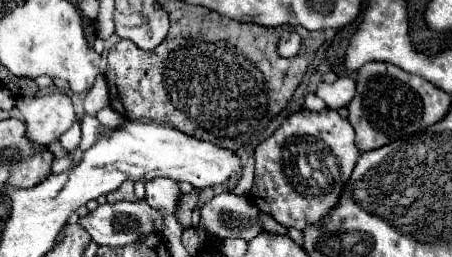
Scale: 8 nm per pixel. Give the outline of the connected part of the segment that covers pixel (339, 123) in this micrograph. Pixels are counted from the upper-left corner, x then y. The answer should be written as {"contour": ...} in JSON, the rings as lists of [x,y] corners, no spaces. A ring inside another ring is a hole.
{"contour":[[[327,108],[319,114],[299,110],[283,120],[275,134],[255,148],[255,180],[249,196],[263,214],[283,226],[301,232],[313,224],[321,226],[325,216],[339,204],[343,186],[349,182],[359,156],[361,150],[355,144],[355,130],[337,110]],[[301,156],[305,156],[313,170],[309,178],[297,166]]]}

